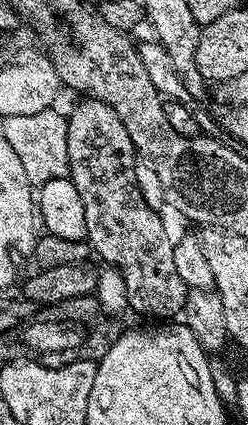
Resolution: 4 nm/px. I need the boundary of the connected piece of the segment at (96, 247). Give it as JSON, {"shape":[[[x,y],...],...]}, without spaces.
{"shape":[[[85,97],[73,108],[68,119],[68,151],[70,152],[70,168],[68,177],[72,179],[74,188],[78,188],[78,196],[82,196],[82,208],[86,211],[86,241],[91,253],[96,254],[109,267],[118,269],[126,283],[128,307],[132,312],[154,316],[156,320],[170,320],[174,315],[181,315],[188,303],[190,287],[178,276],[174,261],[174,238],[164,231],[161,215],[142,200],[142,192],[138,188],[136,163],[138,151],[130,140],[130,132],[126,132],[126,124],[118,120],[114,108],[110,108],[98,98]]]}

